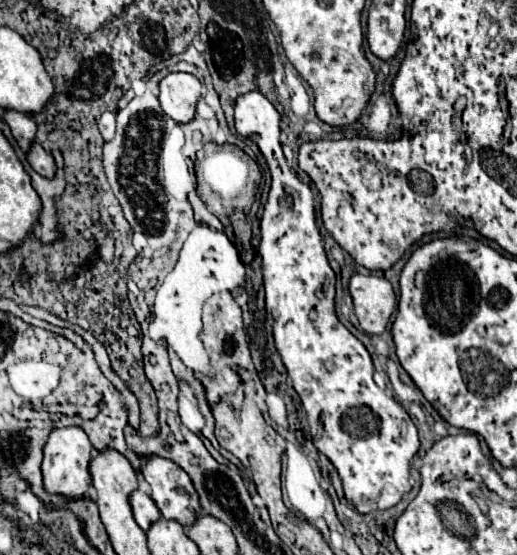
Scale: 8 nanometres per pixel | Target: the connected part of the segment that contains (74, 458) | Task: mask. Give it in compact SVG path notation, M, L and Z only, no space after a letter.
M80 427L54 429L44 447L44 461L42 461L44 489L48 493L62 495L68 501L88 499L90 491L92 491L92 475L90 475L92 451L94 451L94 447L92 447L88 435Z

